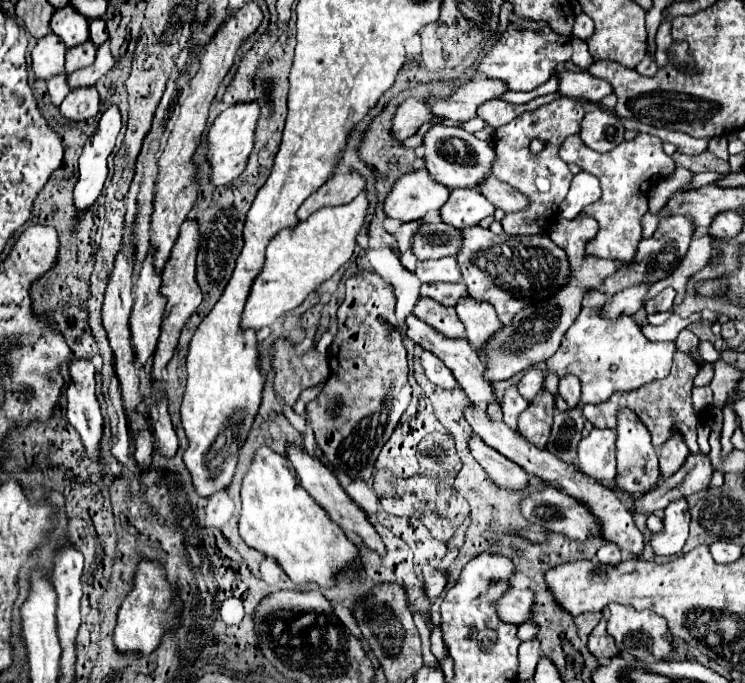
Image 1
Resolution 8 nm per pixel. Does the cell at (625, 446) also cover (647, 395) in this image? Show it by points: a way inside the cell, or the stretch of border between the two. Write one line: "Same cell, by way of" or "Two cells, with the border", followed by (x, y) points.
Two cells, with the border (616, 432), (617, 417), (621, 409), (631, 409), (650, 431), (652, 446), (655, 446), (657, 449)

